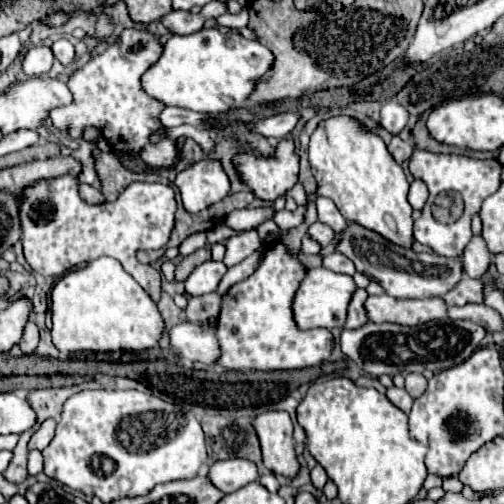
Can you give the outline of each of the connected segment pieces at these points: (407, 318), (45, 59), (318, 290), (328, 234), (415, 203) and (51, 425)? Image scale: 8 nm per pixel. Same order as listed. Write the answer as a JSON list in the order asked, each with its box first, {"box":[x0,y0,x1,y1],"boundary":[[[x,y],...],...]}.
[{"box":[366,294,446,326],"boundary":[[[388,294],[368,296],[366,300],[368,318],[372,322],[394,322],[404,326],[418,326],[430,320],[438,320],[446,316],[446,302],[442,298],[426,298],[426,300],[402,300],[392,298]]]},{"box":[22,46,54,76],"boundary":[[[32,46],[24,54],[22,70],[28,76],[42,76],[50,72],[52,62],[54,62],[54,54],[48,46]]]},{"box":[294,266,356,330],"boundary":[[[324,266],[308,270],[306,278],[302,280],[302,286],[298,288],[298,294],[294,296],[294,320],[298,322],[298,328],[310,330],[310,328],[336,328],[344,326],[348,304],[352,300],[352,294],[356,290],[356,284],[352,276],[336,274]]]},{"box":[308,222,336,246],"boundary":[[[314,222],[314,224],[308,228],[308,232],[310,232],[310,236],[312,236],[314,240],[318,240],[322,246],[328,246],[328,244],[332,242],[332,238],[336,236],[336,232],[334,232],[328,224],[324,224],[324,222]]]},{"box":[408,182,428,210],"boundary":[[[414,182],[414,184],[410,184],[410,192],[408,192],[408,202],[410,202],[410,206],[412,208],[416,208],[416,210],[422,210],[424,208],[424,204],[426,204],[426,198],[428,198],[428,190],[426,190],[426,186],[422,184],[422,182]]]},{"box":[28,418,56,450],"boundary":[[[52,418],[44,420],[40,424],[40,428],[32,434],[32,438],[28,442],[28,450],[44,450],[50,444],[50,440],[54,438],[54,428],[56,428],[56,422]]]}]

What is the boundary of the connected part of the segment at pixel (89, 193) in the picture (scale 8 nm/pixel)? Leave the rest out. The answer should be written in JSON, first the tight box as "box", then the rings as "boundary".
{"box":[80,184,104,204],"boundary":[[[80,184],[80,196],[82,196],[88,204],[100,204],[100,202],[104,202],[102,192],[96,190],[96,188],[92,188],[92,186],[88,186],[88,184]]]}

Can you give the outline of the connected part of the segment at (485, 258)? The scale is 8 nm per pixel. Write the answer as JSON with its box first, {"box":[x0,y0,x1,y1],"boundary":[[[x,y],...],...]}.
{"box":[462,236,490,278],"boundary":[[[474,236],[462,254],[464,272],[470,278],[482,278],[490,266],[490,252],[482,236]]]}

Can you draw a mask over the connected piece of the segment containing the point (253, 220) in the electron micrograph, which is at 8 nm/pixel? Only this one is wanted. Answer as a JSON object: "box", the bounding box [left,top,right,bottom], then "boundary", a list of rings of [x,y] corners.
{"box":[224,206,274,232],"boundary":[[[260,206],[260,208],[242,208],[242,210],[234,210],[224,218],[224,224],[236,232],[242,230],[254,230],[258,228],[262,222],[272,220],[274,218],[274,206]]]}

